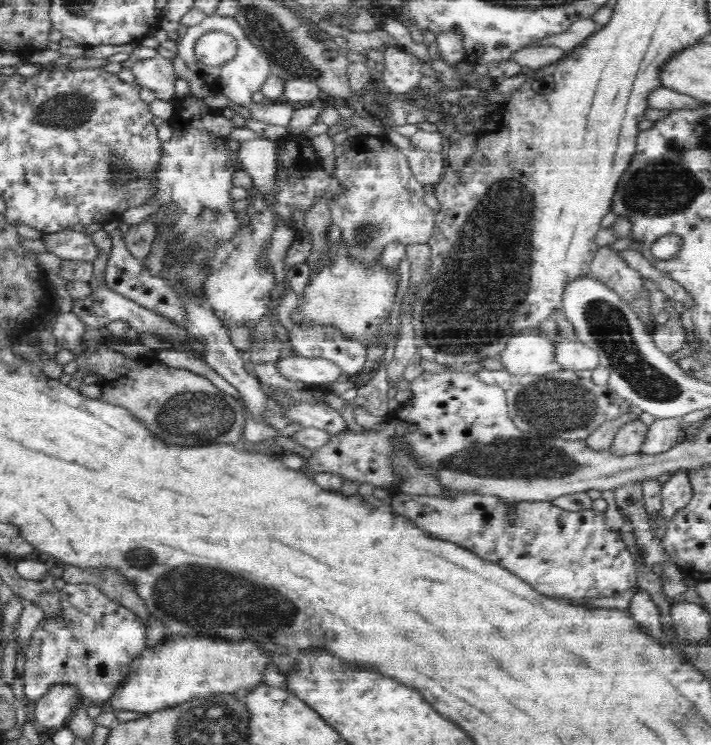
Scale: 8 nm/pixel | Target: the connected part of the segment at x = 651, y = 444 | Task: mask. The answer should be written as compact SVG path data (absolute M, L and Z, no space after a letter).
M679 417L657 418L650 426L641 451L656 454L668 450L684 436L682 422Z

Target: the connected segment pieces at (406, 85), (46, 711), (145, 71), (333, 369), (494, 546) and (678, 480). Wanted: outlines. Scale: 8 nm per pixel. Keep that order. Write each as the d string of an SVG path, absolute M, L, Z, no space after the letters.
M390 46L385 52L386 69L379 74L381 85L395 96L410 90L418 90L422 77L419 68L422 62L400 47Z
M58 685L36 700L34 722L40 728L57 728L66 726L67 716L82 700L73 688Z
M157 56L134 62L131 67L135 84L148 88L156 94L157 99L176 102L176 80L178 76L174 72L173 63L166 58Z
M295 353L275 362L277 373L290 382L321 386L336 381L341 368L324 358L310 358Z
M446 492L445 495L438 497L428 497L428 495L416 495L416 502L410 502L408 496L400 496L400 498L394 498L389 500L396 514L400 516L406 516L410 520L414 520L417 526L422 526L424 530L428 530L430 534L438 536L438 538L450 538L451 542L456 542L462 547L473 550L478 556L488 560L490 562L497 562L499 566L502 566L505 570L508 570L511 574L524 579L530 583L534 589L544 596L552 598L564 598L564 599L576 599L584 598L584 600L594 600L594 598L612 598L612 596L620 596L624 594L626 590L634 588L636 586L637 572L636 562L634 562L634 556L632 552L628 550L628 544L624 542L622 534L619 531L609 529L605 524L605 517L603 512L597 512L592 509L582 510L581 512L568 512L552 506L550 502L532 502L532 503L510 503L504 502L503 499L497 497L490 498L466 498L466 496L479 496L479 494L449 494Z
M678 472L661 485L663 501L663 529L666 529L670 520L674 518L674 512L684 508L694 497L694 487L687 473Z

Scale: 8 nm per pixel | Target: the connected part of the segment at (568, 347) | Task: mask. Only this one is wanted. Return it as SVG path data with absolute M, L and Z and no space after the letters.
M560 335L558 361L564 368L574 370L594 370L600 367L599 356L587 344L580 340L566 340Z

